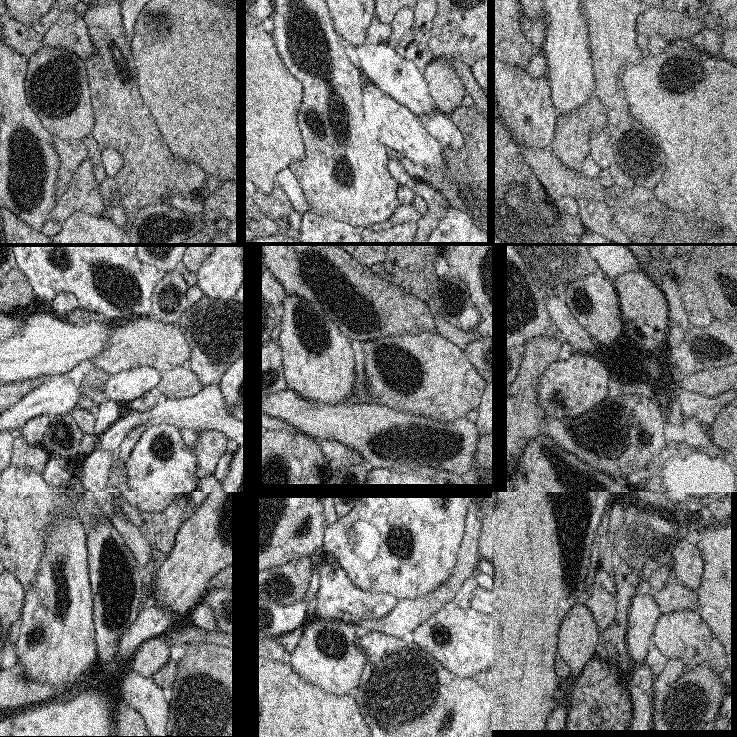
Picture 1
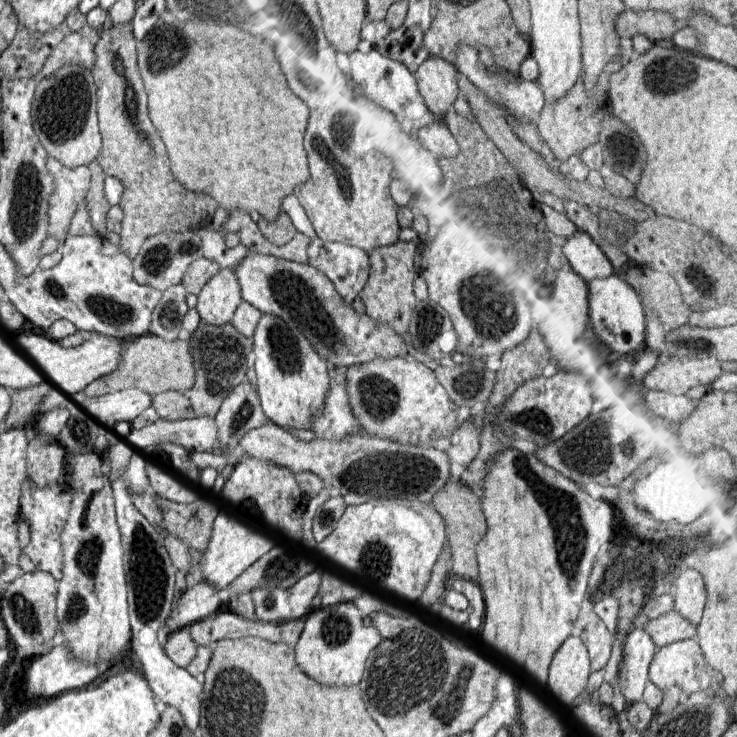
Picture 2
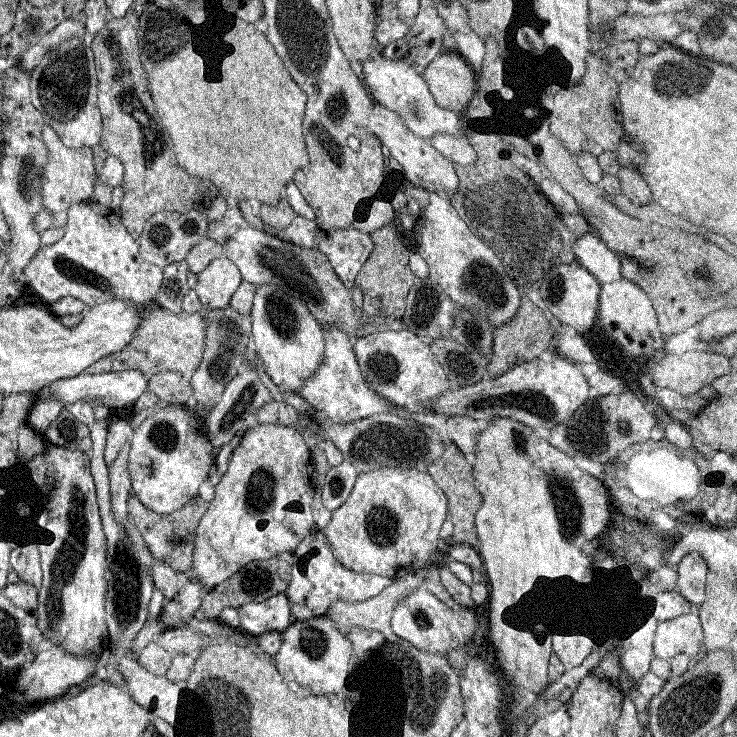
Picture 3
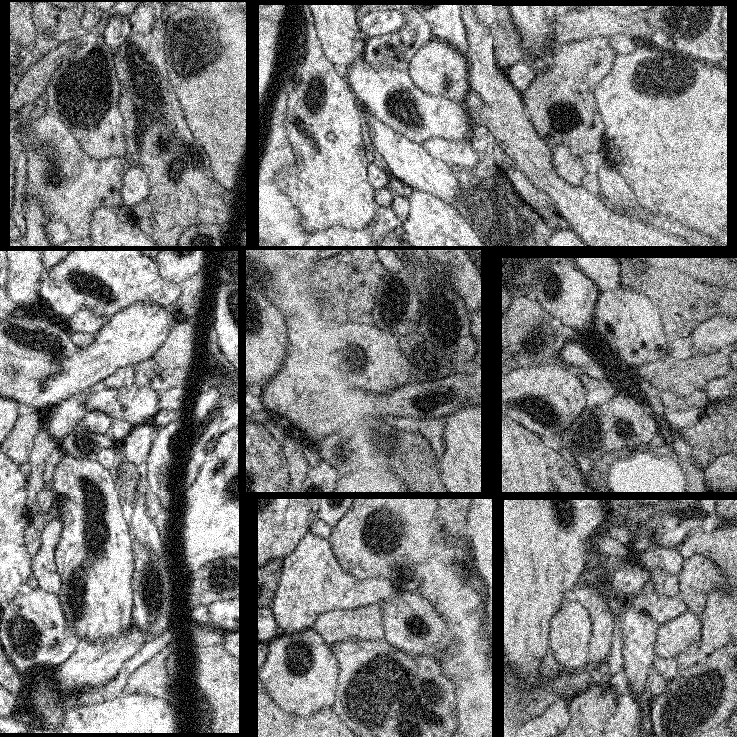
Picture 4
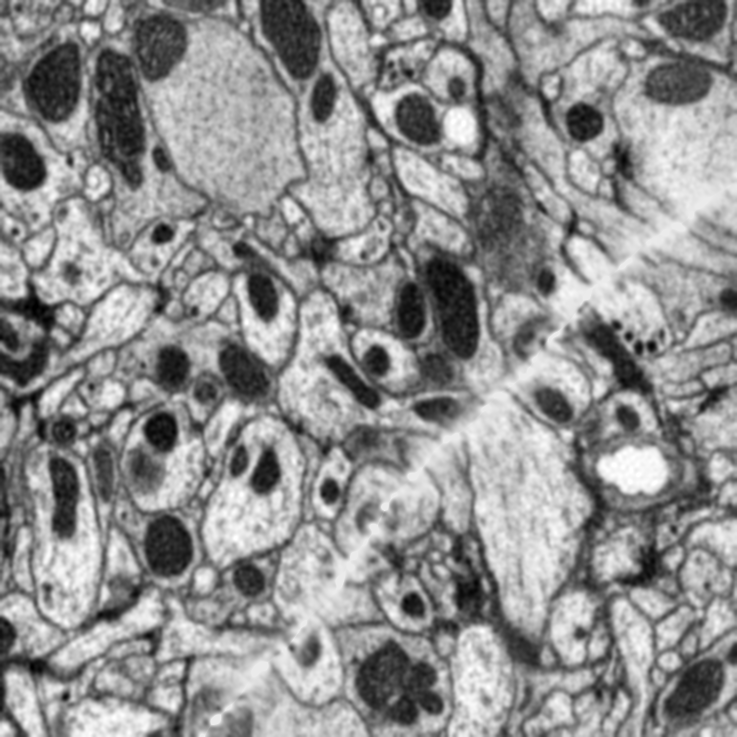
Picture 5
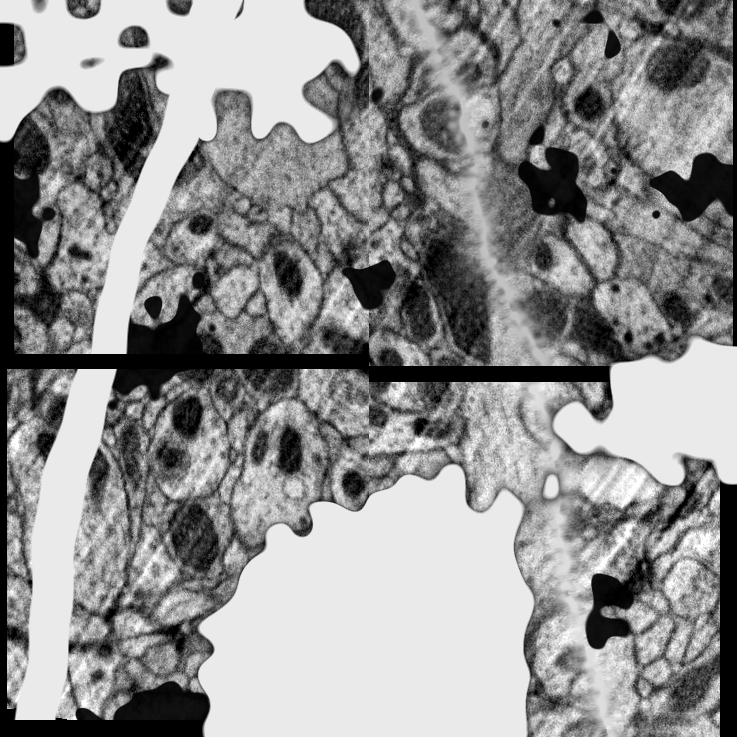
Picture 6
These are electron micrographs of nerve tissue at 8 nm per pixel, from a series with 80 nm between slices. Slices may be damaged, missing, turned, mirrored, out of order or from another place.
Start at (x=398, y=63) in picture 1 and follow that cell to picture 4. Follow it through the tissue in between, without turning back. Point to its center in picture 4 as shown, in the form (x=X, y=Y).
(x=390, y=93)

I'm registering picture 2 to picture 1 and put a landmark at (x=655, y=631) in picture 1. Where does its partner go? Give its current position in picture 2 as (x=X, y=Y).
(x=655, y=664)

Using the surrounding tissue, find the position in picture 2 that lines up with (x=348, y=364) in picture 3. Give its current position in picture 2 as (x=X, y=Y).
(x=343, y=388)

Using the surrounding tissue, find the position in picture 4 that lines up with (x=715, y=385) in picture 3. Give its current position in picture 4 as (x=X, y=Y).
(x=717, y=390)

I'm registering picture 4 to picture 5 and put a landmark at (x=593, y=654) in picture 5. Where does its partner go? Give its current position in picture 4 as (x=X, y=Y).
(x=590, y=660)

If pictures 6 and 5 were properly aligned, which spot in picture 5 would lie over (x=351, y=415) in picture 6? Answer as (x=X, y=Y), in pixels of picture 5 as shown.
(x=324, y=425)

